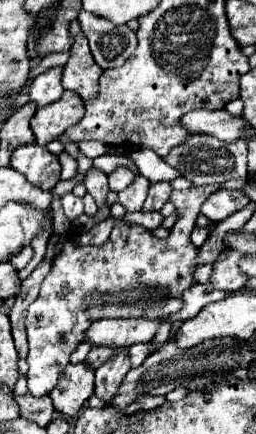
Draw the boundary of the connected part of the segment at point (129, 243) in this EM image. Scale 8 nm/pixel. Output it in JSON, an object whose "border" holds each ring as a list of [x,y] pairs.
{"border":[[[198,186],[190,190],[172,190],[170,202],[176,206],[178,222],[170,230],[172,238],[154,238],[150,230],[138,224],[118,224],[111,231],[110,238],[102,246],[76,246],[68,240],[68,248],[64,244],[62,254],[52,262],[50,274],[44,278],[40,286],[38,298],[26,310],[26,332],[28,332],[28,388],[34,396],[48,394],[62,372],[62,368],[70,362],[70,354],[76,350],[80,342],[84,342],[86,328],[100,318],[160,318],[180,310],[182,292],[194,284],[192,272],[196,268],[196,248],[190,242],[190,232],[196,226],[196,218],[200,214],[200,204],[208,198],[210,192],[218,190],[220,186]]]}

